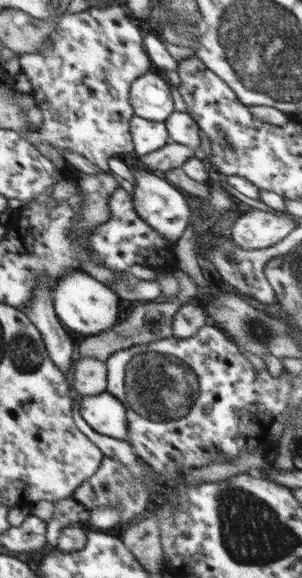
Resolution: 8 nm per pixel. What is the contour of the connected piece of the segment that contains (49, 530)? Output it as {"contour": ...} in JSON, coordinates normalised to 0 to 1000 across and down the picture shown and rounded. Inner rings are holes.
{"contour":[[[242,858],[192,865],[179,874],[175,896],[152,905],[152,936],[175,945],[175,952],[192,952],[199,917],[209,917],[235,903],[288,900],[298,884],[265,869],[255,869]]]}

